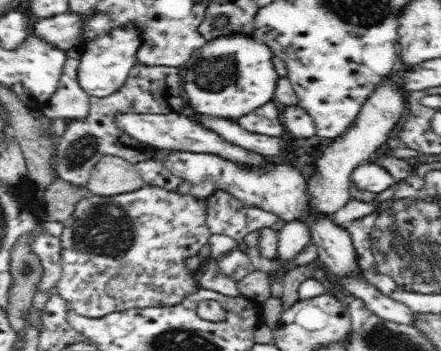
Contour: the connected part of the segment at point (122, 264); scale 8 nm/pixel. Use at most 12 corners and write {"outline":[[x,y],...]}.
{"outline":[[208,198],[75,204],[56,292],[97,319],[177,306]]}

